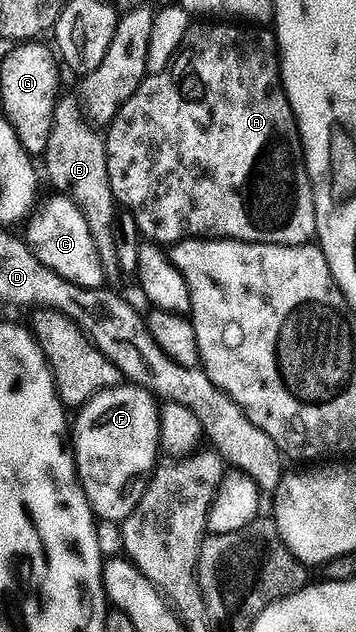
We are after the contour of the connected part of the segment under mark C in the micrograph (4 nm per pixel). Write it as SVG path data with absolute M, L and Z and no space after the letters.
M64 197L53 198L57 199L49 199L45 204L42 202L41 212L39 207L36 214L28 220L28 223L30 222L29 235L27 234L29 247L35 253L37 260L47 269L59 273L59 277L80 287L102 290L106 286L103 265L99 265L95 241L91 237L91 229L87 229L87 221L83 213L71 200Z

